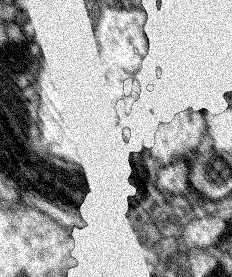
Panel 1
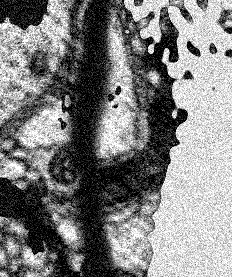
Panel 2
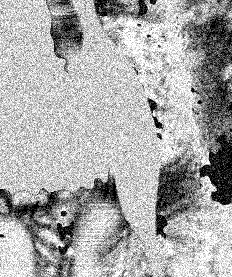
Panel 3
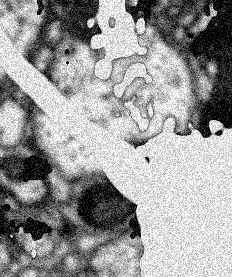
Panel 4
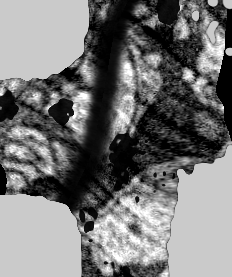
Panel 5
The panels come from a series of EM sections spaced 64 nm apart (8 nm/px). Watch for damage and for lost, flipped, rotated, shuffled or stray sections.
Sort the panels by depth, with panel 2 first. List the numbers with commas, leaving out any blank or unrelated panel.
2, 1, 4, 3, 5

